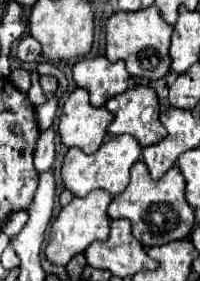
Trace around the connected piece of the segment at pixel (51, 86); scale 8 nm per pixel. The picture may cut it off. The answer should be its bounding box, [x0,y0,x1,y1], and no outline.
[39,75,57,99]

